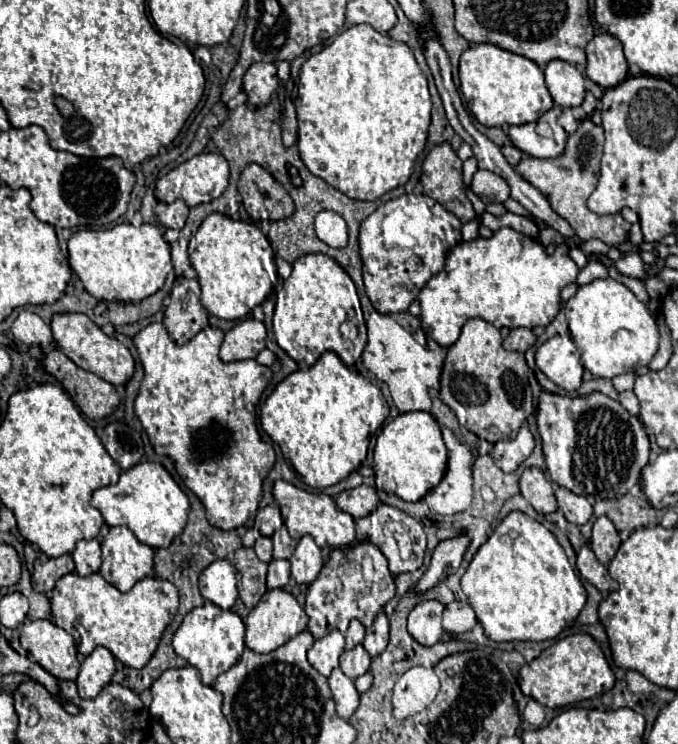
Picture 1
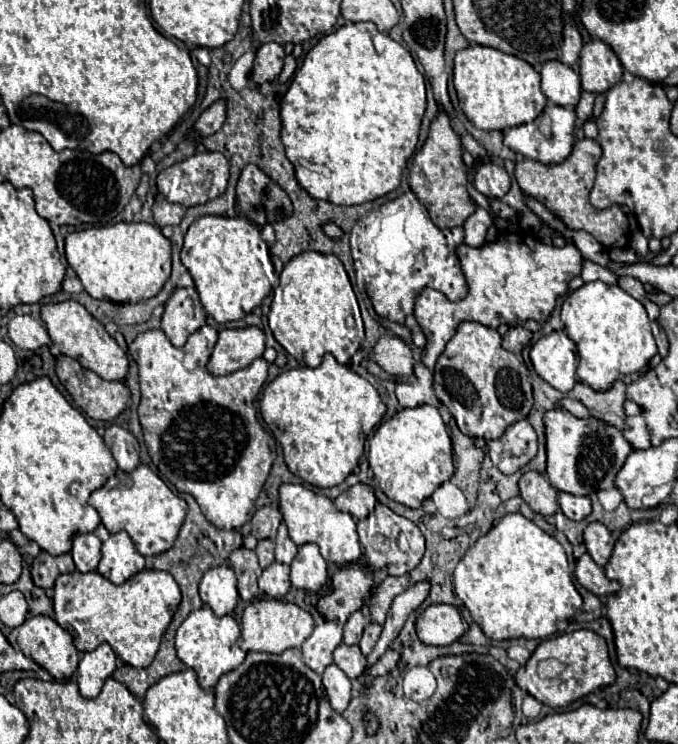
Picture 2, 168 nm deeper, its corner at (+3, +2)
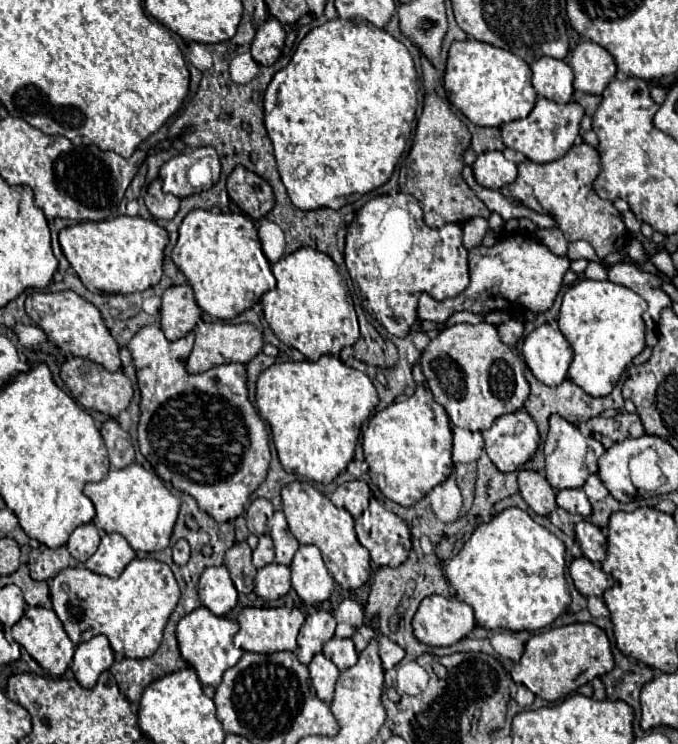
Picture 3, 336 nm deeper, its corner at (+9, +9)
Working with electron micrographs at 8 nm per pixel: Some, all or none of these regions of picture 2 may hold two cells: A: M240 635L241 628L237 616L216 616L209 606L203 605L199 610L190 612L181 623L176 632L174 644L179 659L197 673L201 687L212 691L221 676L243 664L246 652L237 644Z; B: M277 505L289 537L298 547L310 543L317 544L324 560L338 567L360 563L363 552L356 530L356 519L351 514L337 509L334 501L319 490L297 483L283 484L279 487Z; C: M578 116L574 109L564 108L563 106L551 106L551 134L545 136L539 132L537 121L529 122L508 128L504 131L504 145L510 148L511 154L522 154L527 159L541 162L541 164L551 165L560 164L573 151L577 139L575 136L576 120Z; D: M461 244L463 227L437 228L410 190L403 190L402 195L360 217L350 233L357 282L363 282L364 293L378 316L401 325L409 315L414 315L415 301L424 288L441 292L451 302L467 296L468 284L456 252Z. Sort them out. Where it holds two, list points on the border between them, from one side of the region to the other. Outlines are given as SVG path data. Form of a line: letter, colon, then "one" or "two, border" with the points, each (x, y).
A: one
B: one
C: one
D: one

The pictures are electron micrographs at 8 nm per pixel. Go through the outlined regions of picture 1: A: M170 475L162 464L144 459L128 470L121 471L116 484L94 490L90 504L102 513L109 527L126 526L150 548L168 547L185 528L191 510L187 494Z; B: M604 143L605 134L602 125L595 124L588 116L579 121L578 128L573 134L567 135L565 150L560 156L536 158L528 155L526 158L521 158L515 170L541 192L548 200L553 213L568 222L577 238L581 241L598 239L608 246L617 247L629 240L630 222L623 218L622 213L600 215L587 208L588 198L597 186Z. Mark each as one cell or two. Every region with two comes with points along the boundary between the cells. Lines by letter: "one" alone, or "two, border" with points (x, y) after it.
A: one
B: one

